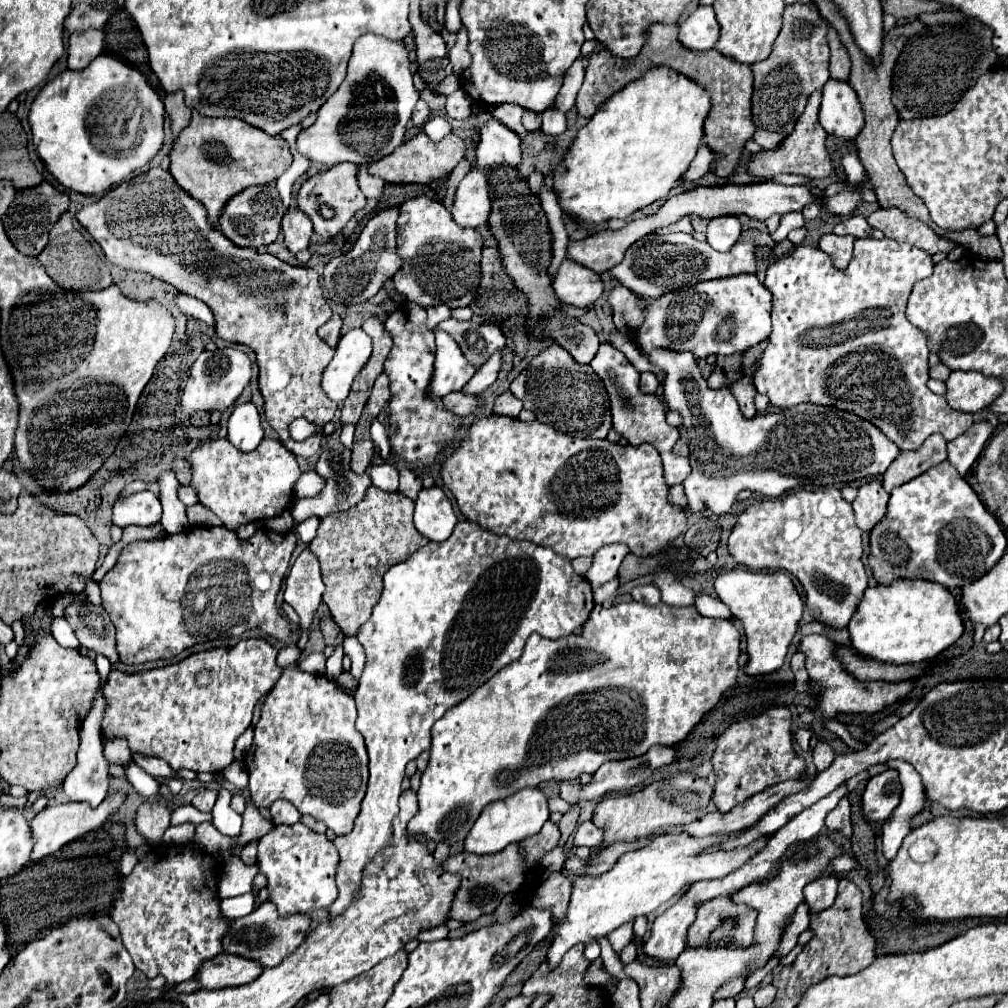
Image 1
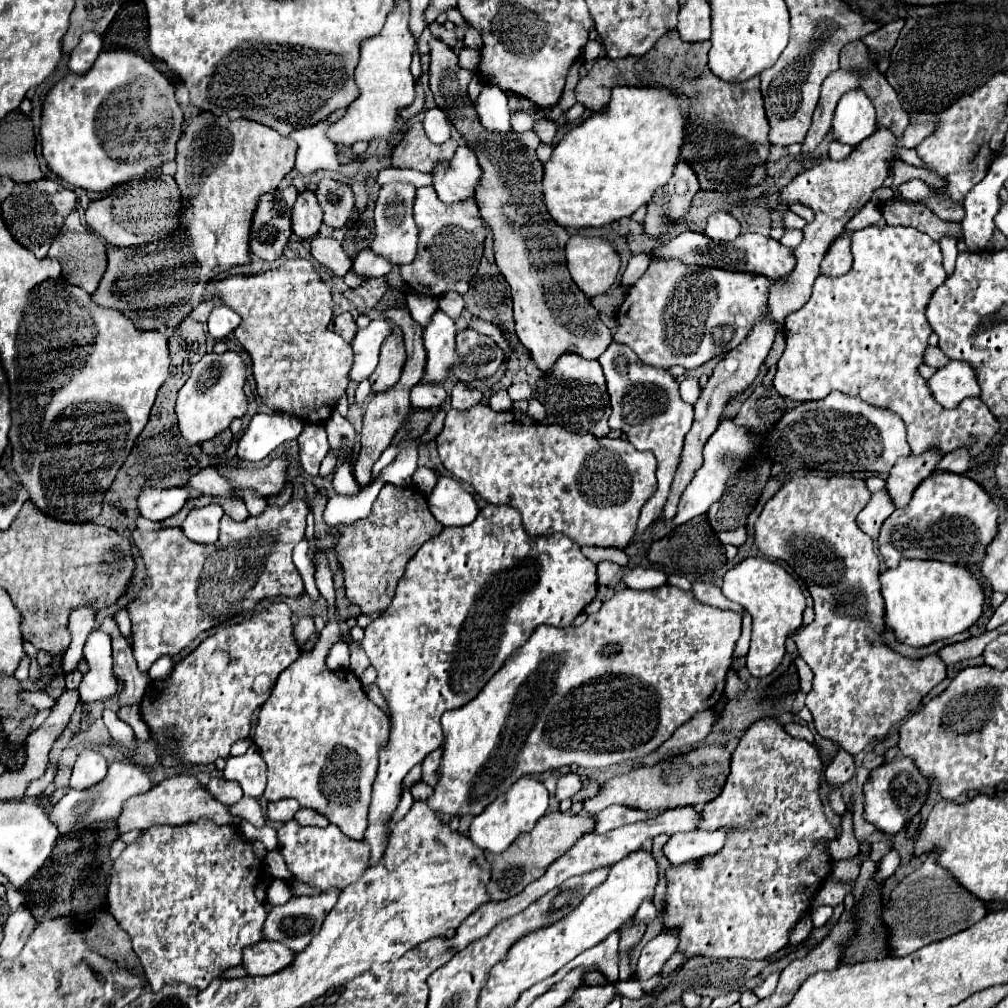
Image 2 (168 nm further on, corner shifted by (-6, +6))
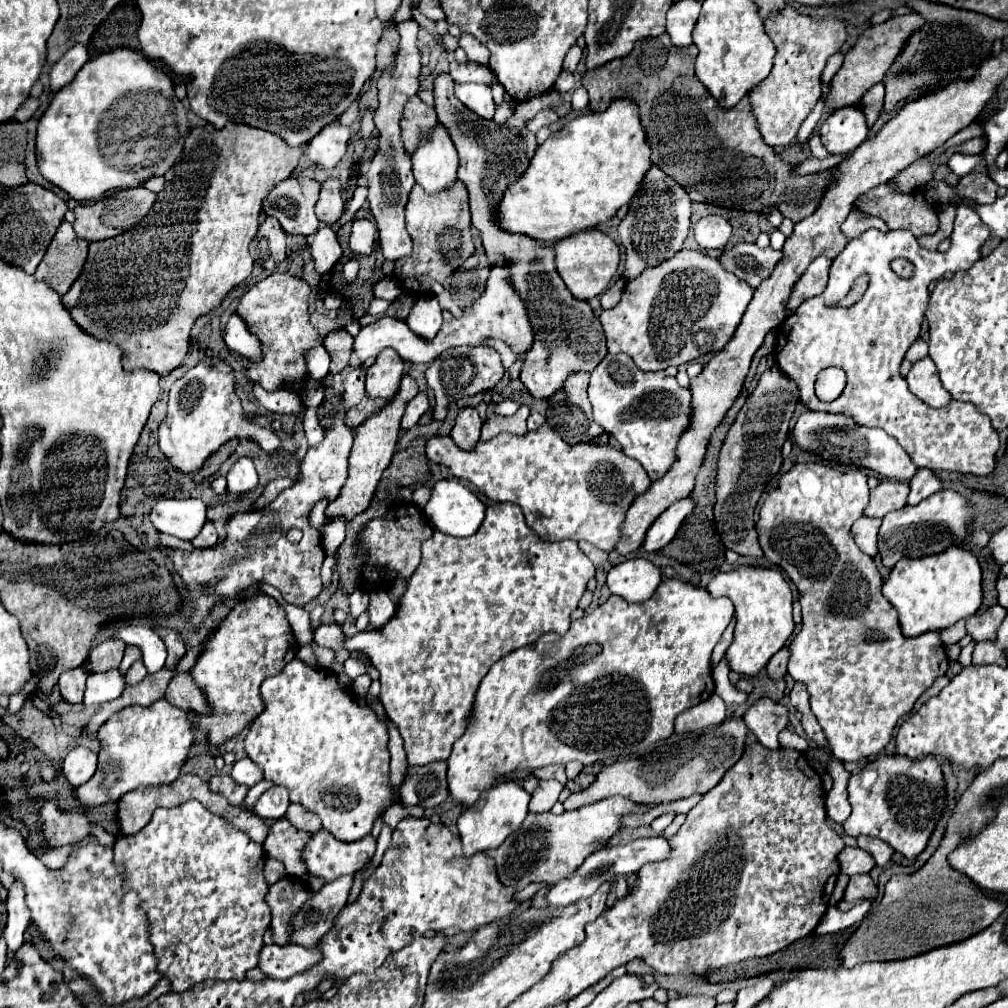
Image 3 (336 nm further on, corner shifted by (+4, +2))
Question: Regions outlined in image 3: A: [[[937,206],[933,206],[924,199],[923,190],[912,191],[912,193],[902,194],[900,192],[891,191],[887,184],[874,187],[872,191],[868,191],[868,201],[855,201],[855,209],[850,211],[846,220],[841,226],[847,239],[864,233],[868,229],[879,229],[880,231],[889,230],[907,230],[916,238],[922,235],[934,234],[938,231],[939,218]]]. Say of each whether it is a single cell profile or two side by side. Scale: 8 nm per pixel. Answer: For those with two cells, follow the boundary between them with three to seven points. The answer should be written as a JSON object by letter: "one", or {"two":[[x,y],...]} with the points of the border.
{"A":{"two":[[855,208],[877,216],[889,229]]}}

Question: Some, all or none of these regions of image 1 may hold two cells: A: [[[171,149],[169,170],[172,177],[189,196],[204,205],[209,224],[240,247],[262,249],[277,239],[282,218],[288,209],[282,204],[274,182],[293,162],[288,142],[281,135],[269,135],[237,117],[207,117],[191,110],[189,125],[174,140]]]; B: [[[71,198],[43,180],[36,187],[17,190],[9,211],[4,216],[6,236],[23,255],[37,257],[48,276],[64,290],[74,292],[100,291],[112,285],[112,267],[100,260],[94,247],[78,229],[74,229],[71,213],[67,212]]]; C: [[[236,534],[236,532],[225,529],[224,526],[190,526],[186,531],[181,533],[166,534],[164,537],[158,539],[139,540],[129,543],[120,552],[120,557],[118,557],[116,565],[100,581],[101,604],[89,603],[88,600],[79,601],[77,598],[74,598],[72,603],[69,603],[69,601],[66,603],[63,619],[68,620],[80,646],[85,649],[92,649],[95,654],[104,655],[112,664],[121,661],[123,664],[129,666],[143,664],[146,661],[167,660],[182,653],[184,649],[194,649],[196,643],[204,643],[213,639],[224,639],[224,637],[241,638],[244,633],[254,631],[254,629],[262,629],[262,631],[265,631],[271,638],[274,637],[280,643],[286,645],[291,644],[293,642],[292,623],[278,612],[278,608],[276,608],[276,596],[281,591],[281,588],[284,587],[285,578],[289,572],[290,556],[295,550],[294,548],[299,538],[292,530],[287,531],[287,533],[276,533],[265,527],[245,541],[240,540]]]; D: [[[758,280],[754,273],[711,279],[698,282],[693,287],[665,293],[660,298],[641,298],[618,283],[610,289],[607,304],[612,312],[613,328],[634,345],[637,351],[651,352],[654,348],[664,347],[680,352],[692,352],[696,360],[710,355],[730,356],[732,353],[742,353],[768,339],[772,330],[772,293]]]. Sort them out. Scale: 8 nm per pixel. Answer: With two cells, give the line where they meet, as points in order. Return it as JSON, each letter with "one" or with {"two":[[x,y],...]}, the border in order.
{"A":{"two":[[273,183],[250,185],[237,192],[222,207],[215,225]]},"B":{"two":[[66,212],[52,225],[48,232],[47,245],[37,256]]},"C":{"two":[[101,604],[113,624],[115,649],[119,660]]},"D":{"two":[[645,298],[646,311],[638,327],[638,341],[642,350]]}}

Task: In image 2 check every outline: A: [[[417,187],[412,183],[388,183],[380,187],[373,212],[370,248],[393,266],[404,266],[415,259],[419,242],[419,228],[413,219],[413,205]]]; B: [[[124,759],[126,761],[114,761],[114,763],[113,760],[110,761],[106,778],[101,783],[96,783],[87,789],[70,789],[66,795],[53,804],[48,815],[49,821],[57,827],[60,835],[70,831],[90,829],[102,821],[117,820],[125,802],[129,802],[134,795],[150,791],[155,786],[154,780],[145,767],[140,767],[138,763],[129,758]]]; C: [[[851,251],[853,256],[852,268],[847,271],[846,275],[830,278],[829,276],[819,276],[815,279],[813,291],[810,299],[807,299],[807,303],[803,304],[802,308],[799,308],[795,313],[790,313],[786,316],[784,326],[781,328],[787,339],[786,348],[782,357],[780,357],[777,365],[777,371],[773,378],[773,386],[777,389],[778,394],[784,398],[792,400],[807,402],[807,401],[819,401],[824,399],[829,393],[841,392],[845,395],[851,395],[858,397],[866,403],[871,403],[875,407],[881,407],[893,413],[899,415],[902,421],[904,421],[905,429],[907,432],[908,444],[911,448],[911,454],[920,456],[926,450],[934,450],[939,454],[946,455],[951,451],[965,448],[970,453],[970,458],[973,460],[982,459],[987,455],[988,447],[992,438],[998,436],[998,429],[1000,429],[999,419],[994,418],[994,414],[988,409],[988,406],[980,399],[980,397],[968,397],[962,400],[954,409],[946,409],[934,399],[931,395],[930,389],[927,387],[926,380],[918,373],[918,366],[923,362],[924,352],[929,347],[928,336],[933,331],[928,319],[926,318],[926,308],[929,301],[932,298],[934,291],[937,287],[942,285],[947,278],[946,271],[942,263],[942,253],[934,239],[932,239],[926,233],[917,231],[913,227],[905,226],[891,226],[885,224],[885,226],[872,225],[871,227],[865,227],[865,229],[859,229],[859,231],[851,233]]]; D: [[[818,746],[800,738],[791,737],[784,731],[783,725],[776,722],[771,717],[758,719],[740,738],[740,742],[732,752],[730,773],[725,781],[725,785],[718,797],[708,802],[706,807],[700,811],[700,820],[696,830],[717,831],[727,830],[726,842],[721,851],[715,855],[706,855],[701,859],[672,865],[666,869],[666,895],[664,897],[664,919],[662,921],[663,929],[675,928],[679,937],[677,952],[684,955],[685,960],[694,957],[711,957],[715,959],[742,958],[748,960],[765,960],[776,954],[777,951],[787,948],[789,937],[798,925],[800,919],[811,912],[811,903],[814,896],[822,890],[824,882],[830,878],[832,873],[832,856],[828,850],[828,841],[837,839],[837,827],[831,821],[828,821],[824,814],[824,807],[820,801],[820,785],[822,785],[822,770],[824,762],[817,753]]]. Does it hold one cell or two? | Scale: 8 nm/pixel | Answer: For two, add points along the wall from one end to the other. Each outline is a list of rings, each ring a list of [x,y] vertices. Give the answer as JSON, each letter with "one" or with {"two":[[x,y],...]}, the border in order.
{"A":"one","B":"one","C":"one","D":"one"}

